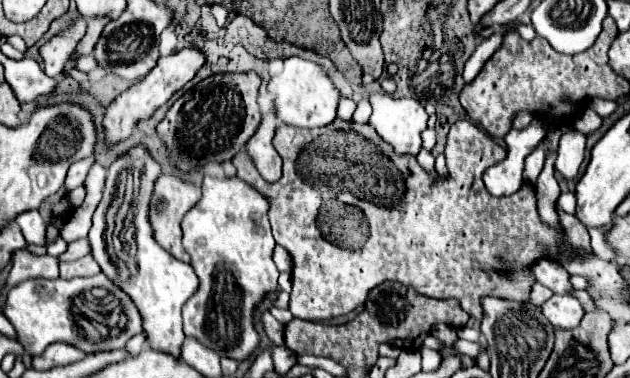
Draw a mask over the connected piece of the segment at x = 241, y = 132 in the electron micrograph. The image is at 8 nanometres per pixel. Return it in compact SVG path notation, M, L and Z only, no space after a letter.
M254 72L248 74L216 74L200 82L196 90L188 90L166 112L164 120L156 126L156 134L164 138L170 164L176 170L190 172L208 162L232 160L238 150L250 140L260 124L260 112L256 104L260 78Z

